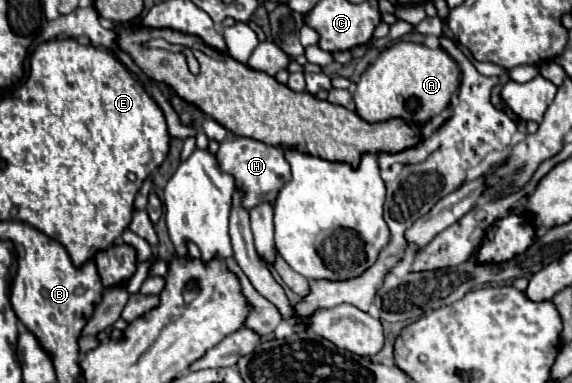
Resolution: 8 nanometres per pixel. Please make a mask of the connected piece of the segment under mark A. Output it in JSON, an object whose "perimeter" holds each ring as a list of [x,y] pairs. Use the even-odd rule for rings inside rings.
{"perimeter":[[[396,43],[384,49],[362,73],[352,97],[356,113],[368,123],[388,121],[394,117],[412,123],[426,123],[450,103],[456,87],[458,65],[448,57],[448,53],[444,53],[444,49],[430,49],[422,43]]]}

